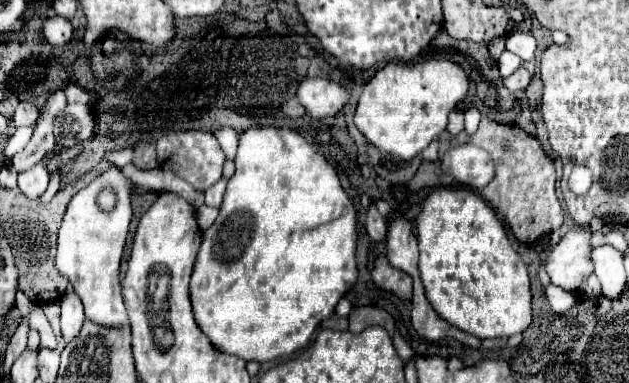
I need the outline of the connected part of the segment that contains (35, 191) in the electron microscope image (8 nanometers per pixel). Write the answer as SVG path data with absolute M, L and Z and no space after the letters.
M35 165L23 173L19 173L19 189L29 197L29 199L39 199L49 183L49 171L45 165Z

